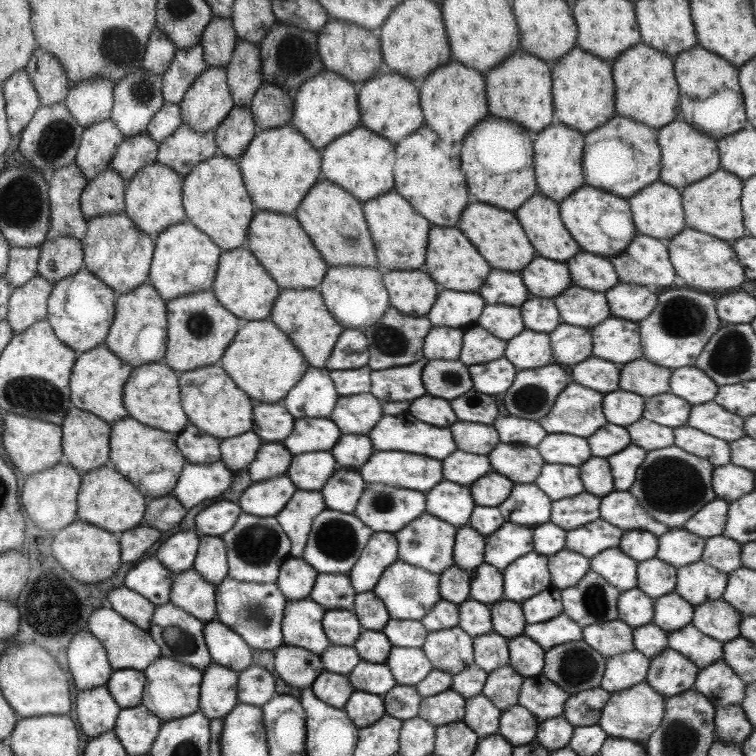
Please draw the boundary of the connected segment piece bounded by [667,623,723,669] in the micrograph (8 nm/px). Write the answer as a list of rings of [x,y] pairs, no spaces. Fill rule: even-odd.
[[[691,623],[667,632],[668,647],[689,659],[698,669],[722,660],[723,643],[699,632]]]

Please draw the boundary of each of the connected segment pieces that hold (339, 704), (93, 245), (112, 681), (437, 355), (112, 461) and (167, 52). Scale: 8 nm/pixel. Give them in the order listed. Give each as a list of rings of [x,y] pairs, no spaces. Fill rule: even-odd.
[[[325,670],[317,675],[310,687],[317,699],[337,709],[343,708],[354,690],[346,675],[333,674]]]
[[[124,213],[91,217],[86,221],[85,237],[81,240],[83,268],[116,294],[131,292],[148,279],[154,252],[153,239],[141,232]]]
[[[133,669],[112,670],[106,682],[109,695],[119,708],[129,708],[141,703],[145,675]]]
[[[436,326],[423,339],[423,357],[427,360],[458,360],[462,347],[463,328]]]
[[[127,416],[110,423],[108,465],[131,481],[145,498],[169,495],[177,484],[185,457],[175,444],[177,433],[163,432]]]
[[[153,27],[142,58],[143,69],[161,76],[169,66],[176,49],[163,31]]]

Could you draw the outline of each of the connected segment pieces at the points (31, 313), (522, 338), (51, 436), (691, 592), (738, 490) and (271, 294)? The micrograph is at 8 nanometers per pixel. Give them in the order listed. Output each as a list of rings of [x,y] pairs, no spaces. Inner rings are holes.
[[[35,275],[27,283],[11,289],[5,321],[19,334],[37,321],[46,320],[46,301],[52,284]]]
[[[524,328],[506,341],[503,357],[518,371],[548,365],[553,362],[548,334]]]
[[[5,412],[2,419],[4,434],[1,435],[1,439],[4,440],[4,450],[13,467],[17,468],[21,474],[29,476],[62,461],[62,430],[59,425],[19,416],[17,413]]]
[[[701,559],[676,568],[674,592],[693,606],[722,598],[727,575],[703,563]]]
[[[729,462],[720,467],[714,467],[711,486],[717,499],[730,503],[754,490],[754,476],[750,470]]]
[[[235,248],[231,251],[221,252],[211,291],[222,308],[244,323],[267,319],[280,288],[267,275],[249,250]]]

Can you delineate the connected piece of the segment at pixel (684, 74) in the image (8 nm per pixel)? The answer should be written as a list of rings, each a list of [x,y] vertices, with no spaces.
[[[695,46],[673,58],[673,72],[678,88],[677,117],[690,127],[714,140],[748,127],[738,85],[737,67],[720,56]]]

